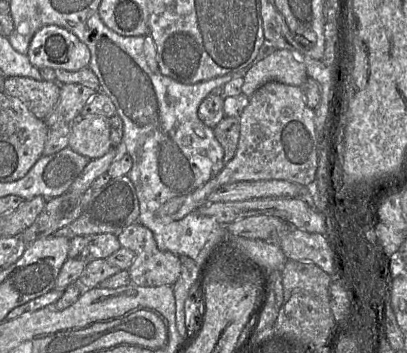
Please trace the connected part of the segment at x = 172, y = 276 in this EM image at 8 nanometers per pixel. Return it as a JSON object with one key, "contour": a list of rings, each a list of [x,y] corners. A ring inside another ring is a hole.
{"contour":[[[140,222],[126,227],[118,240],[121,247],[135,254],[128,270],[132,283],[142,287],[172,286],[179,278],[181,255],[160,250],[152,231]]]}

